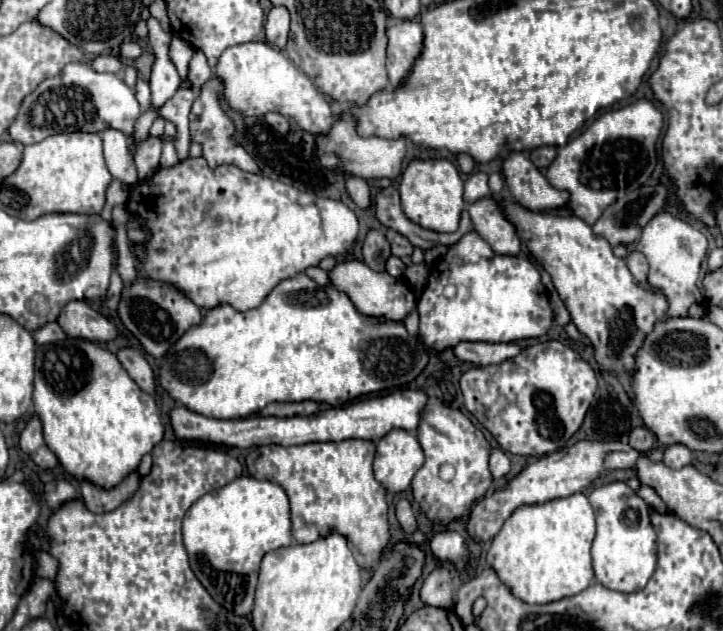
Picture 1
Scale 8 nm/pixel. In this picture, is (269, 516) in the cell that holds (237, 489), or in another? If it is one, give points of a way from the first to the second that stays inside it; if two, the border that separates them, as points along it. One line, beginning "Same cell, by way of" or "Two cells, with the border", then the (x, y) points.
Same cell, by way of (240, 507), (250, 510), (258, 520)

